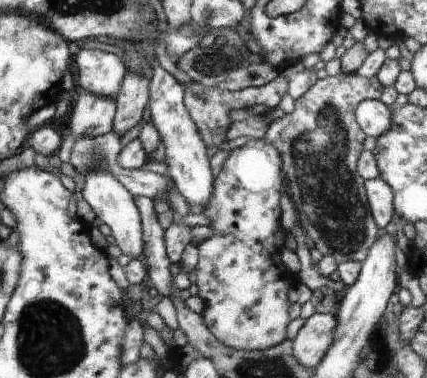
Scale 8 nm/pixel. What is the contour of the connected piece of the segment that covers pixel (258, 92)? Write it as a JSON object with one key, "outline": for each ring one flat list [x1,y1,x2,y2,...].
{"outline":[[276,74,276,77,266,85,246,87,240,91,227,91,222,88,206,89,197,83,190,83,185,86,183,102,202,141,206,144,206,147,209,147,221,145,226,142,226,138,230,137,230,126,233,122,229,118,230,110,251,108,259,104,264,104,270,109,277,108,280,99,287,93,288,79]]}

